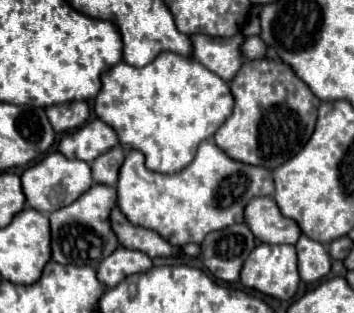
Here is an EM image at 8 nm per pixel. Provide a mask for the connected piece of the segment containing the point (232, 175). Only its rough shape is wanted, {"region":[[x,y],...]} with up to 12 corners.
{"region":[[212,141],[164,175],[130,151],[118,207],[172,245],[202,243],[272,195],[268,169]]}

